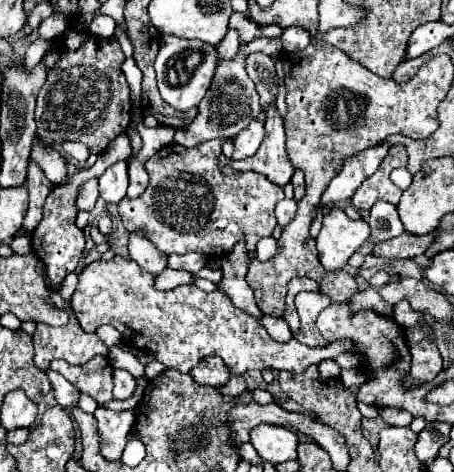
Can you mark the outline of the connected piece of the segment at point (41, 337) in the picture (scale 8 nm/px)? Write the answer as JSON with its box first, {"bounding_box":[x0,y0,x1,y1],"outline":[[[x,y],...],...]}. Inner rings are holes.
{"bounding_box":[33,319,107,371],"outline":[[[71,319],[67,327],[51,327],[39,323],[33,335],[35,365],[43,371],[49,369],[53,359],[63,359],[73,365],[85,365],[95,355],[107,355],[107,345],[95,335],[81,329],[77,319]]]}

